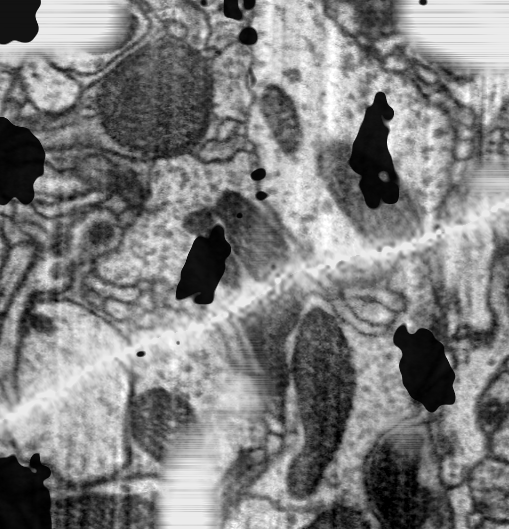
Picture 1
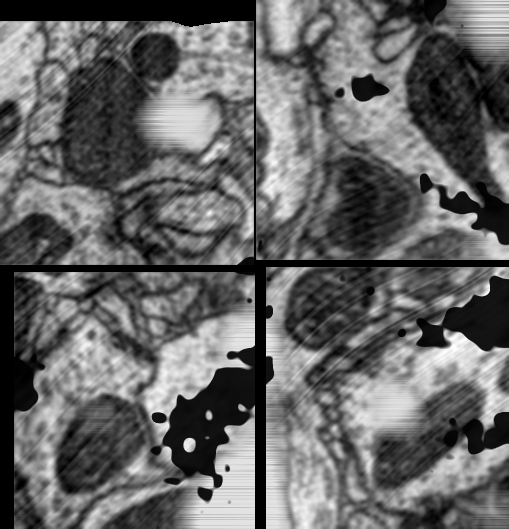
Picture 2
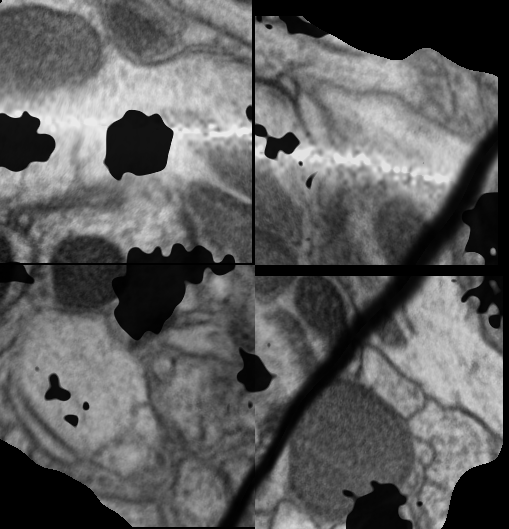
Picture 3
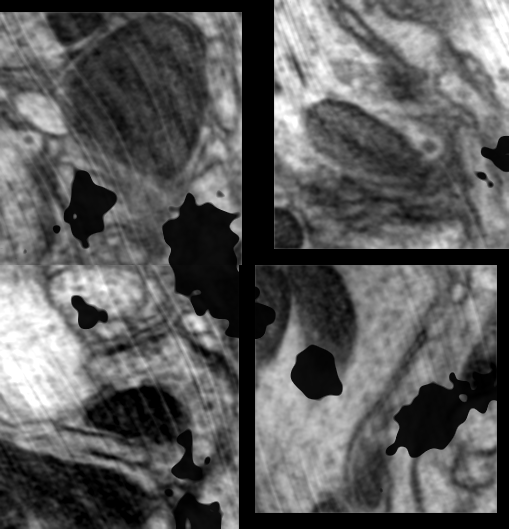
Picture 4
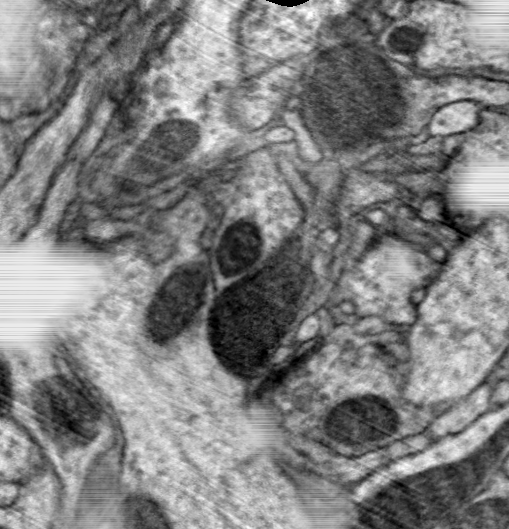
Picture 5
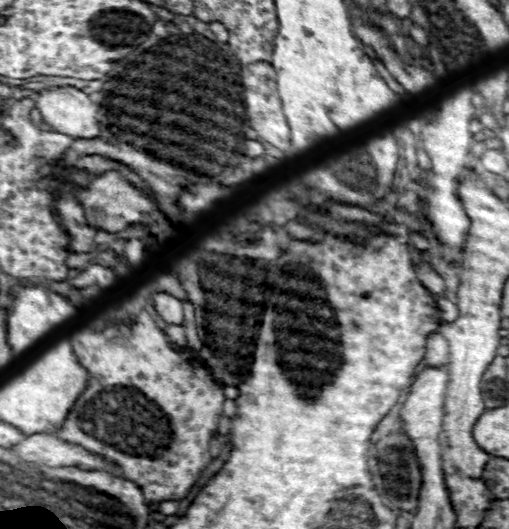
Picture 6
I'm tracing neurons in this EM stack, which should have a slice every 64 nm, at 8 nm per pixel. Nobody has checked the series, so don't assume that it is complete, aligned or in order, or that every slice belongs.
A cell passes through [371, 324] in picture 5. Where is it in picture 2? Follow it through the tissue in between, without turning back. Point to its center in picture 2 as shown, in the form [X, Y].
[156, 328]

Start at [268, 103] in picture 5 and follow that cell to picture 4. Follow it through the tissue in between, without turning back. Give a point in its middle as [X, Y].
[218, 67]

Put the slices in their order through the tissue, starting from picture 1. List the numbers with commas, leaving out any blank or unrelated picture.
1, 2, 3, 6, 4, 5

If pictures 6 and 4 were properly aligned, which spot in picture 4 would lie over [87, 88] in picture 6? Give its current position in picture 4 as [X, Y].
[49, 84]

